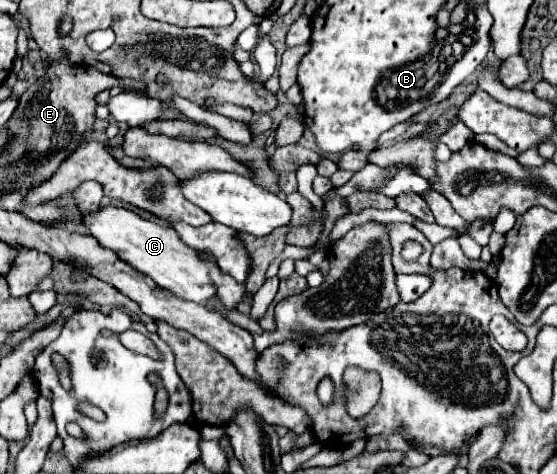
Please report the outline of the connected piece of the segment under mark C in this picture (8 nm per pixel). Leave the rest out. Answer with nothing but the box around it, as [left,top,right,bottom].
[79,205,247,309]

